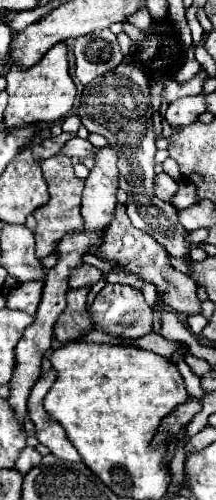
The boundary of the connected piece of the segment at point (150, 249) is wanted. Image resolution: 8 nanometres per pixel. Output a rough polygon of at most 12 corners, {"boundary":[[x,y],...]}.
{"boundary":[[125,205],[89,253],[113,273],[153,283],[183,317],[199,313],[195,281],[171,265]]}

